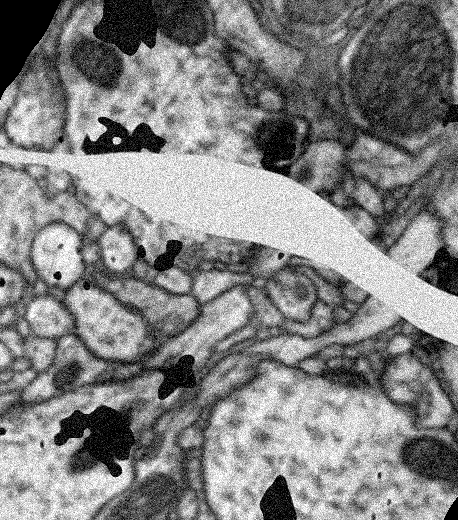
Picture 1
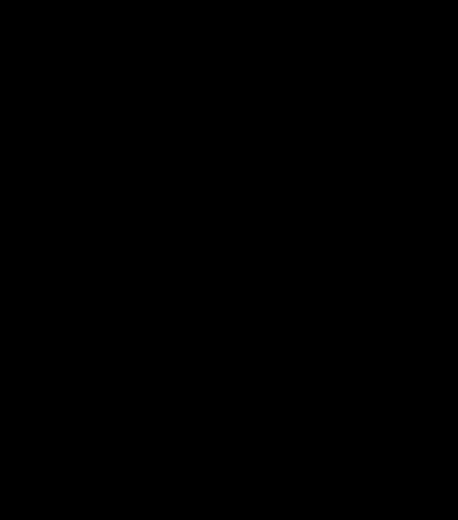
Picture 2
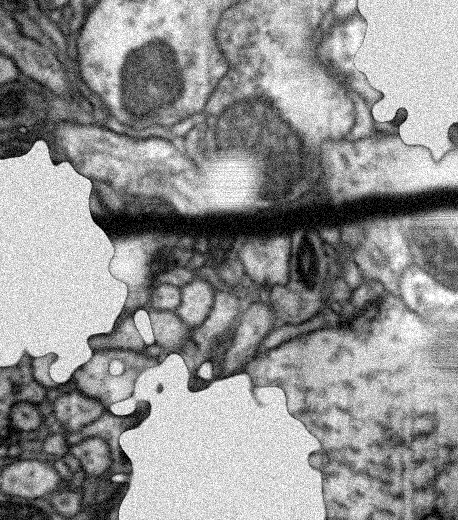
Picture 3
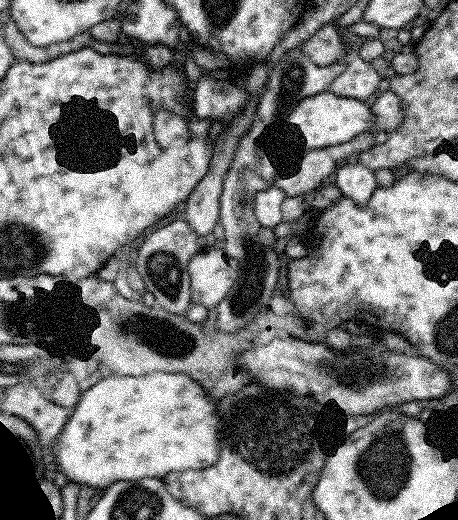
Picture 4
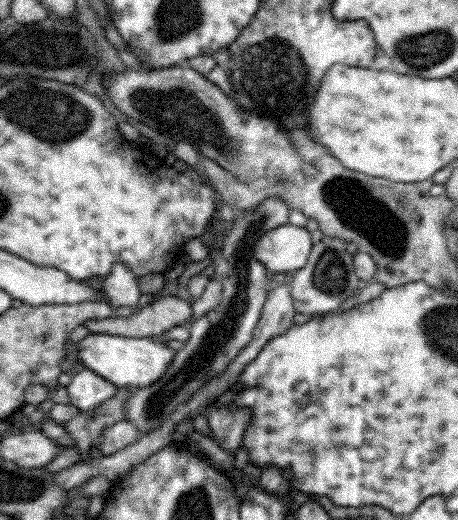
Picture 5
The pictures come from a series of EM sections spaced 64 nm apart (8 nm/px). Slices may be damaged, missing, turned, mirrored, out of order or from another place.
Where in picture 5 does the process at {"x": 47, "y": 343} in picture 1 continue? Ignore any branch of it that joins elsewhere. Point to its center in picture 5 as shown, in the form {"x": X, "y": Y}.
{"x": 114, "y": 438}

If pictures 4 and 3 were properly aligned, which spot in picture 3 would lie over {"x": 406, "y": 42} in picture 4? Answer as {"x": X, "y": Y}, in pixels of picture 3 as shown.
{"x": 16, "y": 442}

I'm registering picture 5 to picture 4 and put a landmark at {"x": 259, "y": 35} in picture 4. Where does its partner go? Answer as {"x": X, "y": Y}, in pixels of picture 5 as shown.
{"x": 171, "y": 464}

